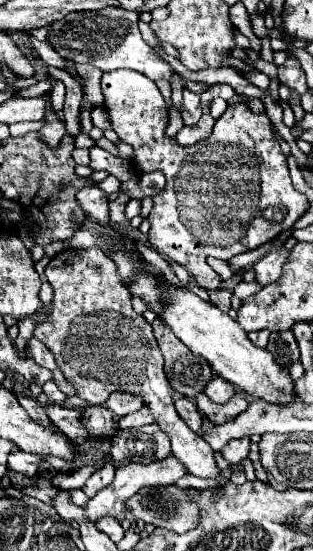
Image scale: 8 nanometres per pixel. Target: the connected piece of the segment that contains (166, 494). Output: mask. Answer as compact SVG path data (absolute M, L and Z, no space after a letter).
M178 485L144 487L124 503L138 519L160 529L186 533L200 523L200 507Z

